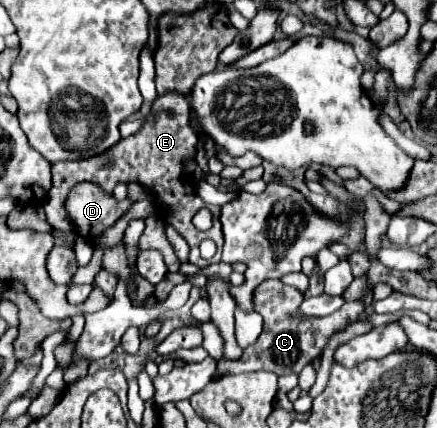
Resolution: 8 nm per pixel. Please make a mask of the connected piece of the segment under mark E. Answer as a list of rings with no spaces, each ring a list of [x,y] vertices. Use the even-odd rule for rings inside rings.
[[[166,93],[166,95],[156,97],[156,101],[152,103],[152,111],[146,117],[146,125],[136,135],[122,139],[118,145],[114,145],[110,151],[106,151],[102,155],[96,155],[96,157],[90,157],[84,161],[62,161],[62,163],[52,165],[52,189],[50,189],[48,199],[44,203],[47,221],[53,228],[76,234],[76,227],[72,225],[70,217],[66,215],[66,209],[64,209],[66,195],[74,183],[94,181],[94,183],[102,185],[104,191],[112,191],[118,181],[132,181],[134,179],[134,181],[142,183],[142,181],[158,181],[160,179],[160,185],[164,187],[166,193],[154,193],[152,195],[156,209],[158,209],[158,215],[162,219],[166,219],[188,241],[190,261],[194,265],[208,267],[212,263],[218,263],[220,253],[222,253],[222,229],[220,229],[220,221],[218,221],[220,207],[204,203],[198,197],[194,183],[190,183],[190,179],[184,173],[186,157],[190,157],[190,159],[196,157],[196,145],[198,145],[198,133],[190,125],[190,103],[188,103],[188,99],[180,93]],[[202,207],[212,211],[212,227],[208,231],[198,231],[192,225],[192,217]],[[202,239],[212,239],[218,247],[218,255],[214,255],[212,259],[202,259],[200,251],[198,251],[198,245]]]

